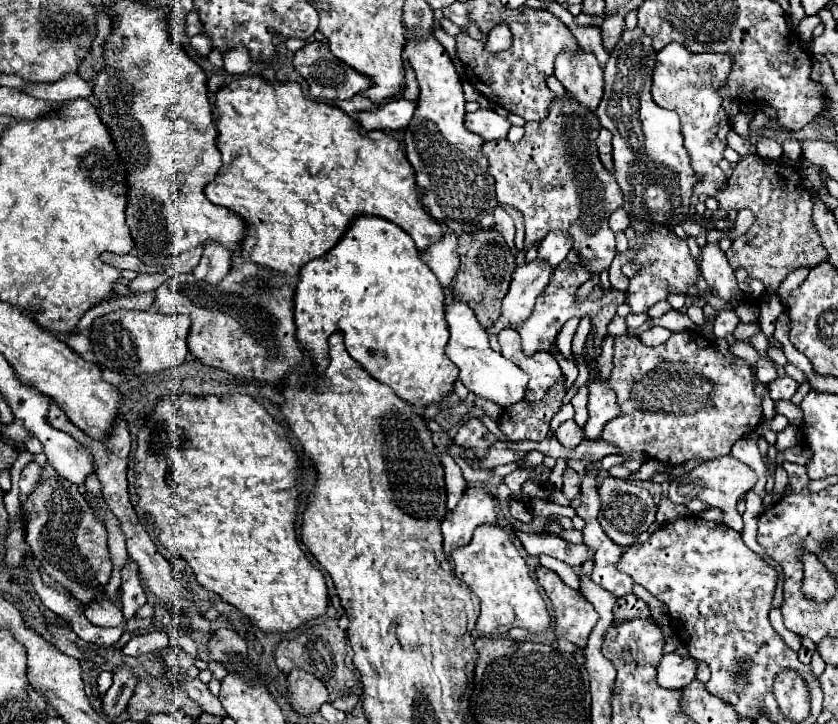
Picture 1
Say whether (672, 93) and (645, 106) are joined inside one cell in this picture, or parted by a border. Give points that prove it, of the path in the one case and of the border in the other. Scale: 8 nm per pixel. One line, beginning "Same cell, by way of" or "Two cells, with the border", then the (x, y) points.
Two cells, with the border (657, 51), (652, 74), (652, 98), (662, 108), (678, 113), (684, 148), (687, 150), (693, 172)

